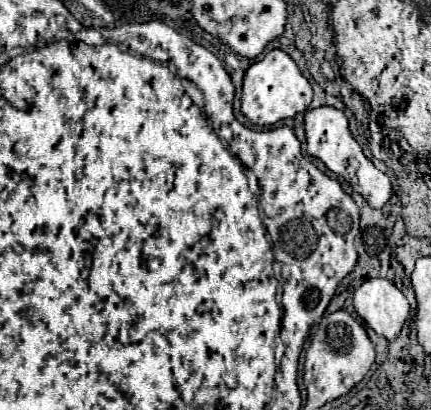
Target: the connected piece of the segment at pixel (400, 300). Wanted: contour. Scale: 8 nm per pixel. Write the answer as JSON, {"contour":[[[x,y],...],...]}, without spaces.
{"contour":[[[387,278],[365,280],[355,290],[353,306],[365,324],[387,340],[399,336],[411,310],[403,292]]]}

